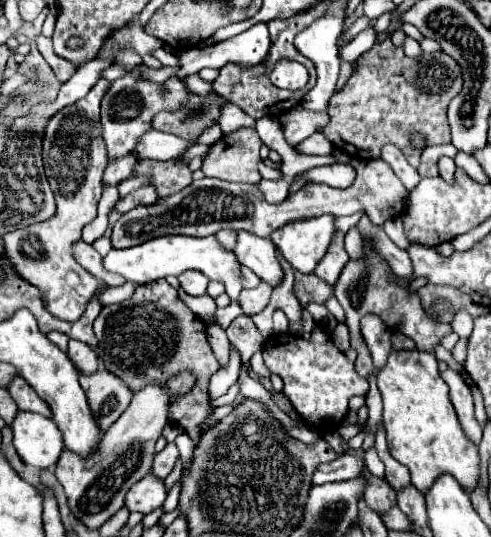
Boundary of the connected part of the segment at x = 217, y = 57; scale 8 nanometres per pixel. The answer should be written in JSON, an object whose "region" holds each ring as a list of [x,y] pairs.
{"region":[[[255,24],[251,26],[247,32],[241,32],[225,42],[219,42],[215,46],[209,46],[209,48],[188,48],[180,52],[180,60],[177,68],[169,68],[169,66],[163,66],[159,70],[153,70],[153,68],[147,68],[145,64],[139,66],[139,72],[141,72],[141,78],[143,80],[151,80],[151,82],[165,82],[169,76],[189,76],[197,74],[199,70],[203,68],[223,68],[225,64],[237,64],[237,66],[245,66],[245,68],[251,68],[255,64],[261,64],[267,54],[269,54],[269,46],[271,46],[271,40],[269,40],[269,30],[267,30],[267,24]]]}

